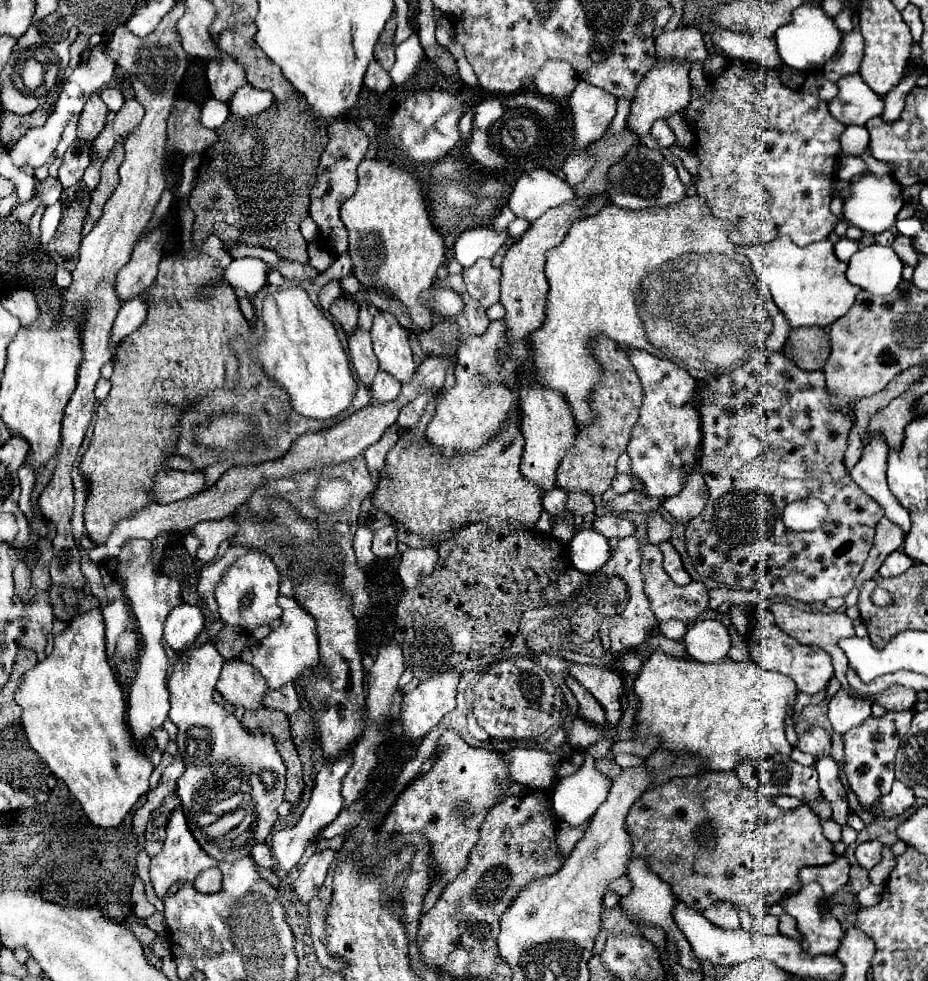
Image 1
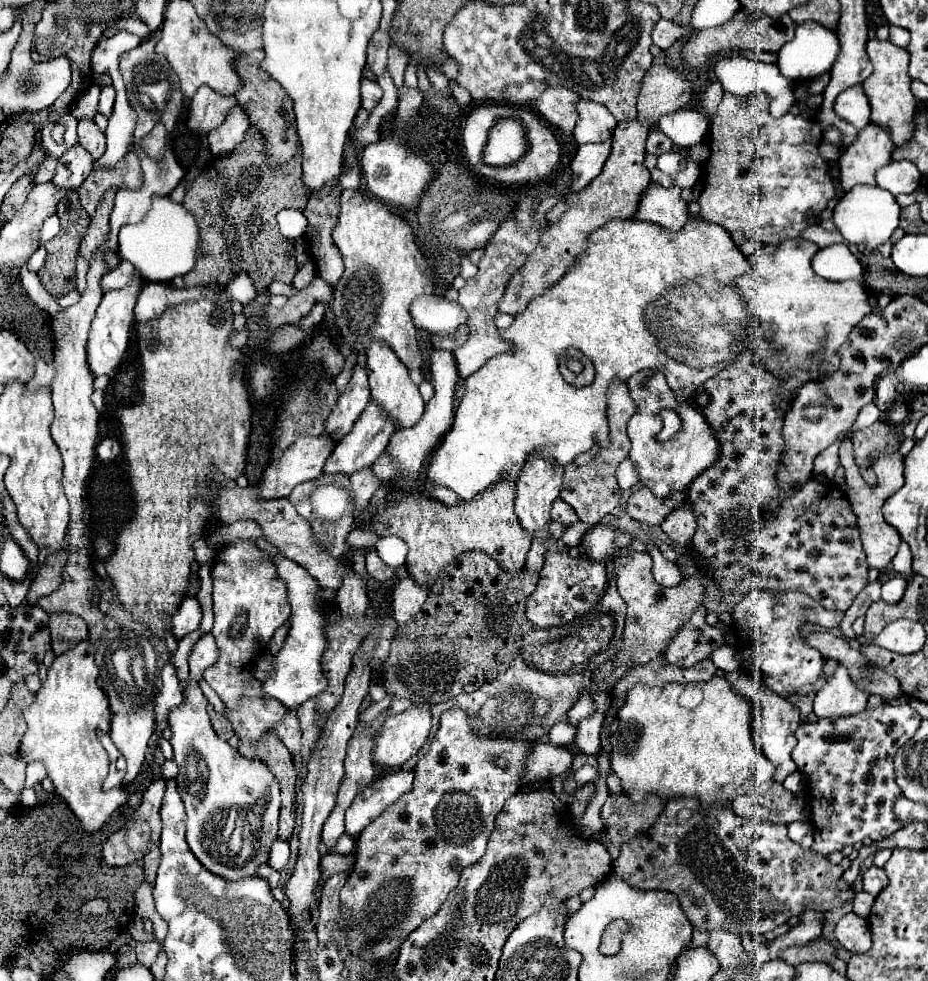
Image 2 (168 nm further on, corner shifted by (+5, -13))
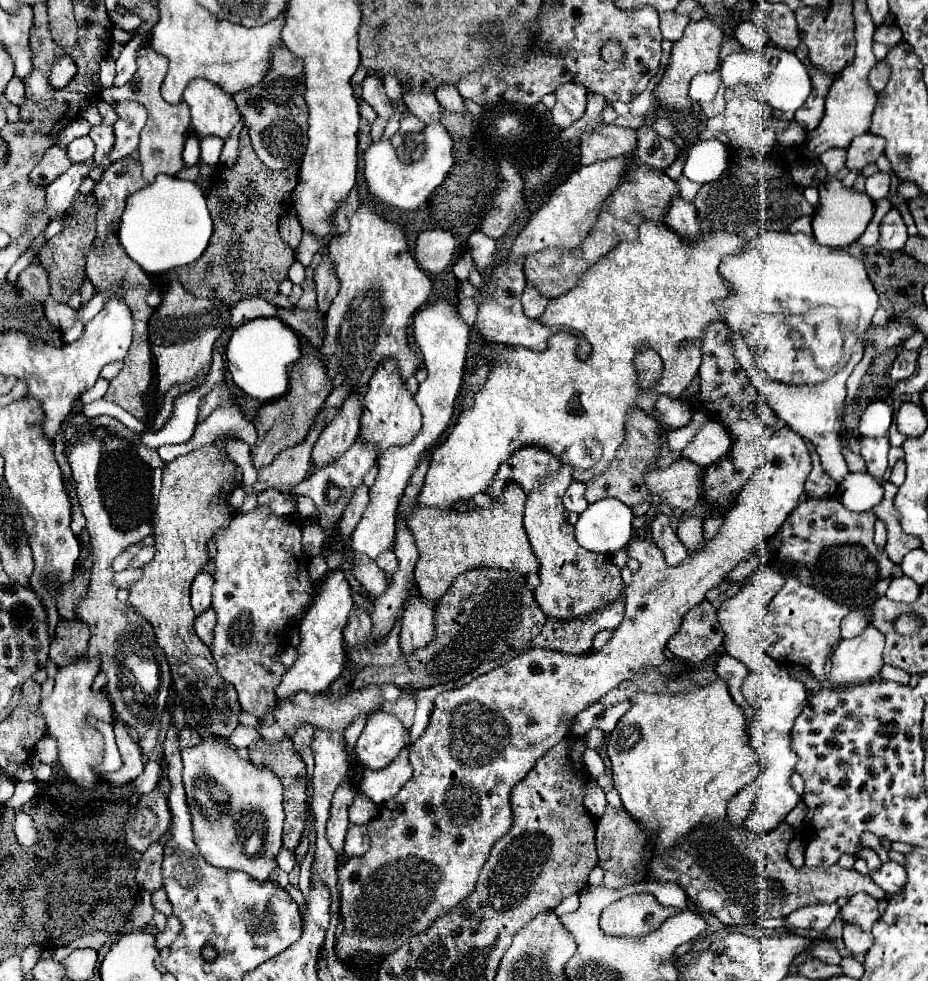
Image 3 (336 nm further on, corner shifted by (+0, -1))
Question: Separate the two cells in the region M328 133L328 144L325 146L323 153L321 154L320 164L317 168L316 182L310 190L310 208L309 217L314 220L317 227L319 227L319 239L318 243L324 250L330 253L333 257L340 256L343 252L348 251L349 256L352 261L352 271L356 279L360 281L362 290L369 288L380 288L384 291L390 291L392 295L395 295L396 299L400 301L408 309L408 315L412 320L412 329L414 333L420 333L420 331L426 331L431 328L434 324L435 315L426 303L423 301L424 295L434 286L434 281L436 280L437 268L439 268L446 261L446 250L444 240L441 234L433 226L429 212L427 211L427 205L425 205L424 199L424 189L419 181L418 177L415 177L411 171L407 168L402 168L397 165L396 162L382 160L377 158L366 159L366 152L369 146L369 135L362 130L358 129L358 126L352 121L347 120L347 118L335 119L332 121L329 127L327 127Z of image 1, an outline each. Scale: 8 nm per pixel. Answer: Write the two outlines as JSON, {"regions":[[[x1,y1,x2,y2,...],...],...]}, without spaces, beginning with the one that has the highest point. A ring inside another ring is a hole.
{"regions":[[[347,118,335,119,327,127,328,144,321,154,317,168,316,182,310,190,309,217,319,227,318,243,333,257,348,251,348,230,340,218,340,206,344,200,355,194,358,186,357,167,366,159,369,135]],[[377,158,371,159,364,159,360,162,359,166,357,167,357,174,358,174,358,186,356,189,355,194,344,200,343,204,340,206,340,218,343,221,343,225,348,230,348,254,351,257,352,261,352,271,356,279,360,281,362,286,362,290,369,289,369,288,380,288,384,291,390,291,392,295,395,295,396,299,400,301,408,309,408,315,412,320,412,329,414,333,420,333,420,331,426,331,431,328,431,325,434,324,435,315,426,303,423,301,424,295,434,286,434,281,436,280,436,272,437,268,439,268,443,263,447,263,446,261,446,250,444,240,441,237,441,234,435,229,433,226,429,212,427,211,427,205,425,205,424,199,424,189,419,181,418,177,415,177,411,171,407,168,402,168,400,165,397,165,396,162,382,160]]]}

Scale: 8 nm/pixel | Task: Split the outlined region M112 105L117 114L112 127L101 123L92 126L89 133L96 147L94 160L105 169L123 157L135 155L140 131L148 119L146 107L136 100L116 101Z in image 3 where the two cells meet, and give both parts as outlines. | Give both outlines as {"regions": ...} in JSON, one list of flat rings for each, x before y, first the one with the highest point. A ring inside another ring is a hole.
{"regions":[[[136,100,116,101,112,105,117,120,112,125,115,142,108,155,110,164,135,155,140,143,140,131,144,129,148,119,146,107]],[[101,123,100,125,92,126,90,129,89,137,91,137,96,147,94,160,99,166,104,166,106,169,110,166,108,155,113,150,115,142,113,128]]]}

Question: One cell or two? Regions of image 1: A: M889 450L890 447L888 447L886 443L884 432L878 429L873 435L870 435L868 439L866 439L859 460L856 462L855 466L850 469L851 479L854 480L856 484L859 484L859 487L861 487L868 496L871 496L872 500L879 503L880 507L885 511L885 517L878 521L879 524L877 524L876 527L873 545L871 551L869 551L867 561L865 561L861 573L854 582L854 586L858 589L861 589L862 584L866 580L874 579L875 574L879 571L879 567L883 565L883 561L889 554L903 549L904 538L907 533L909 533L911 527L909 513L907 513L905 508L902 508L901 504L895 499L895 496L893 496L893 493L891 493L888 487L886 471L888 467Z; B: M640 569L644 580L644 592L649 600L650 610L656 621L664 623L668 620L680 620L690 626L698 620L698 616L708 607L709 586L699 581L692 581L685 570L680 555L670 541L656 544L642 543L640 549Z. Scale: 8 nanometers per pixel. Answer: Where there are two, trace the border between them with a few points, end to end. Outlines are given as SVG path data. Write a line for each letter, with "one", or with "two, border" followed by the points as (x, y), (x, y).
A: two, border (885, 517), (894, 521), (905, 535)
B: two, border (658, 545), (662, 555), (661, 566), (664, 571), (678, 585), (686, 585), (692, 581)

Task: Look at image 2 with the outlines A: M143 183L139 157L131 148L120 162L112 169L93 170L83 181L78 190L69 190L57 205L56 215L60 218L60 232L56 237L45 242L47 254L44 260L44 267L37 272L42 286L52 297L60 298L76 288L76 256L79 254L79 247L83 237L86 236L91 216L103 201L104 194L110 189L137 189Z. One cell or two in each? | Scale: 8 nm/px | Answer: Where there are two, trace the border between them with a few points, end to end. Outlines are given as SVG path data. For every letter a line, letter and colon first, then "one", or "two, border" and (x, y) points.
A: two, border (77, 190), (81, 207), (90, 216)

